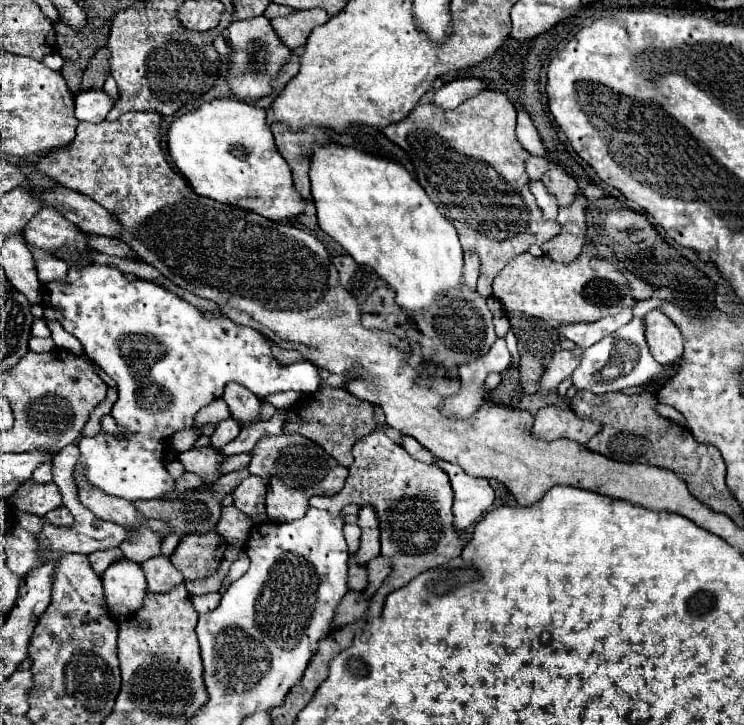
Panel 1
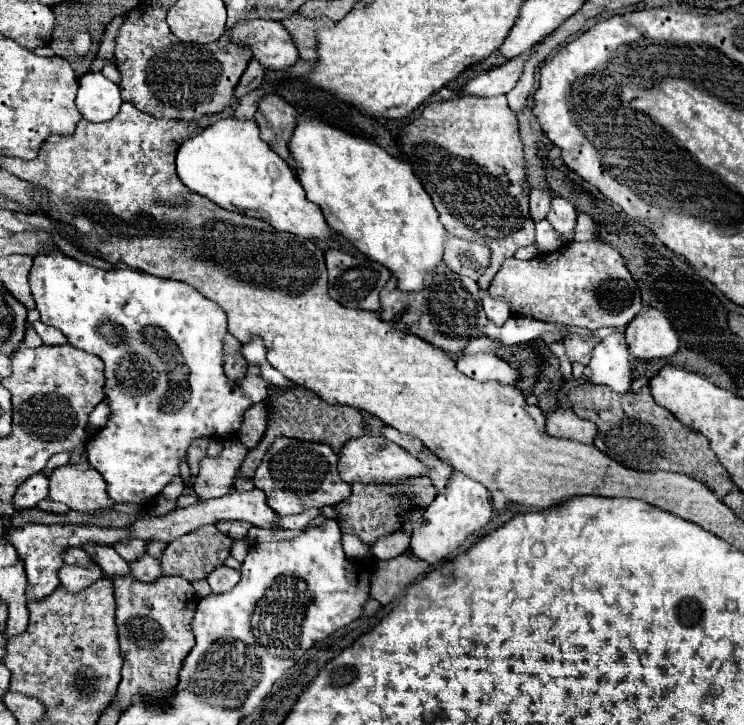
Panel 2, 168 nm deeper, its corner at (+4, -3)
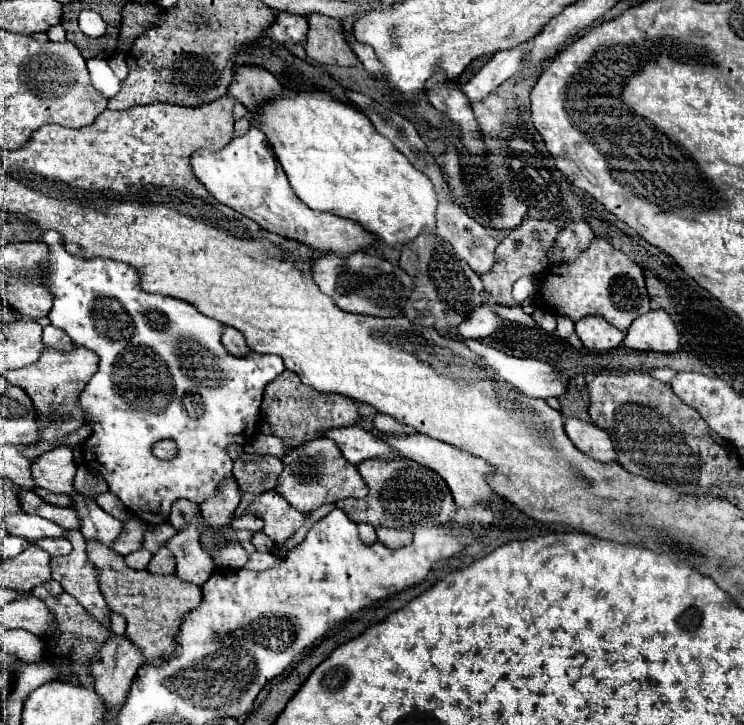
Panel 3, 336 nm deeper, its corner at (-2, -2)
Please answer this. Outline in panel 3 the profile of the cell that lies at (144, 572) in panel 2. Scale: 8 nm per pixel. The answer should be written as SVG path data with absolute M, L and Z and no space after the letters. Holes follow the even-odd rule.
M141 549L141 551L135 551L131 555L125 555L125 563L131 569L145 569L149 561L151 561L151 553L147 549Z

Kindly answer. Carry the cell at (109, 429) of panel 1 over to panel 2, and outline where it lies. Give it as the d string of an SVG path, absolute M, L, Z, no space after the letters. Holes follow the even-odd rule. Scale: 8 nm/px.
M101 402L93 412L89 415L87 430L94 428L100 430L107 424L109 420L109 410L107 410L107 402Z

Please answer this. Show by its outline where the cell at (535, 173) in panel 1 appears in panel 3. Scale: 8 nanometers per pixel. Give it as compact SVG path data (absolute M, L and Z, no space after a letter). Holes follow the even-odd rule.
M525 219L517 229L513 229L497 247L497 263L493 265L493 269L485 275L481 275L483 287L485 287L485 305L489 305L497 315L501 315L503 319L509 319L514 323L535 328L537 324L530 315L525 315L521 305L517 305L511 299L511 287L517 279L521 277L529 277L529 275L539 275L545 271L545 267L549 267L549 259L545 257L545 249L555 241L559 229L555 223L547 221L547 219Z

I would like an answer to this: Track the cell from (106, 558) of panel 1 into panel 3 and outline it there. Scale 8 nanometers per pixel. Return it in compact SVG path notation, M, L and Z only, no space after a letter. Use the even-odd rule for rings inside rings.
M43 539L41 543L37 543L41 549L45 549L47 553L51 553L51 557L59 557L59 555L69 555L71 553L71 543L67 539Z

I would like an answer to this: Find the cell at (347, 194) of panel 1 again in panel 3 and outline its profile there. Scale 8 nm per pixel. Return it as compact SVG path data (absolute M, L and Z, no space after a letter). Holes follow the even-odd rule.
M289 93L263 105L259 119L253 119L251 125L267 135L295 195L311 209L329 209L351 219L395 249L407 247L421 231L435 229L433 183L387 137L379 135L361 111L327 93Z

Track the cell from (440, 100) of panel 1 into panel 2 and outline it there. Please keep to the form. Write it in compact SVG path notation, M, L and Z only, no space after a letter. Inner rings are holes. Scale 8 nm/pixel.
M537 44L525 52L523 56L511 58L509 62L483 72L481 76L473 78L463 90L461 94L469 94L469 96L499 96L499 94L507 94L509 90L513 90L513 86L519 82L519 78L523 76L523 68L525 62L531 58L531 54L535 52Z

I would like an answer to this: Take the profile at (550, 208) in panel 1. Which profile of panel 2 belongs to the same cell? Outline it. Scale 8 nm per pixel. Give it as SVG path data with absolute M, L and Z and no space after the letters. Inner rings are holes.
M547 220L535 224L535 248L539 250L539 254L551 254L561 248L561 244L561 236L551 228Z

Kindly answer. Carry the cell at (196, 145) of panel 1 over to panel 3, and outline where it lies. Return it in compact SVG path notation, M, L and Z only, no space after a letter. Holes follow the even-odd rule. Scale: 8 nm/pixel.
M251 127L241 137L233 137L231 143L221 149L201 147L193 151L191 167L195 177L219 203L243 213L271 233L297 239L319 251L335 251L339 255L355 253L373 243L373 235L361 229L359 223L309 209L293 193L281 163L275 159L271 145L267 143L265 133L257 127Z

